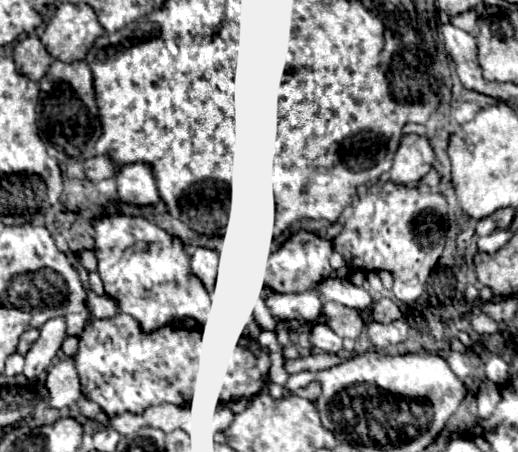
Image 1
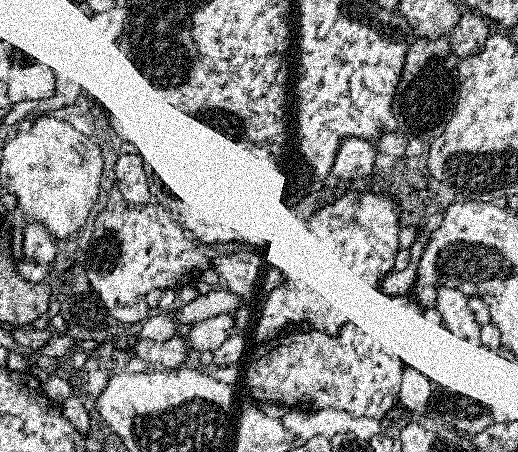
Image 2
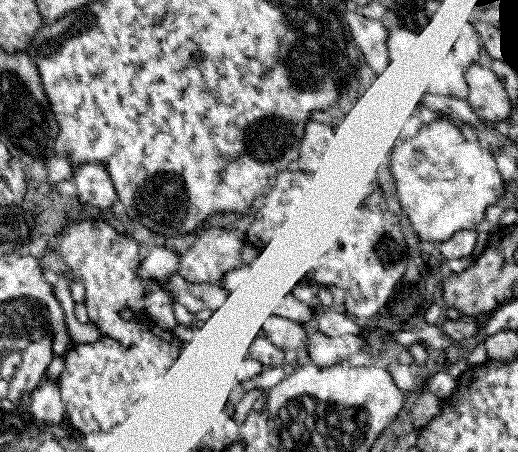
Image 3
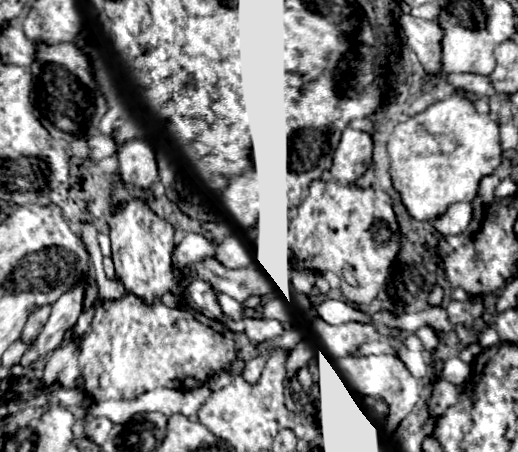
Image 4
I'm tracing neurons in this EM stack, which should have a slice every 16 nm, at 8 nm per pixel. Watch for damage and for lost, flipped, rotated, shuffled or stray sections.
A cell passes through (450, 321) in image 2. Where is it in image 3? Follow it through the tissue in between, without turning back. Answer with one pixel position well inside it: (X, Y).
(37, 357)

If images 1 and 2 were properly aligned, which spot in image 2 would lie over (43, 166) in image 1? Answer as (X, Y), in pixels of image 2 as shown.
(445, 145)

